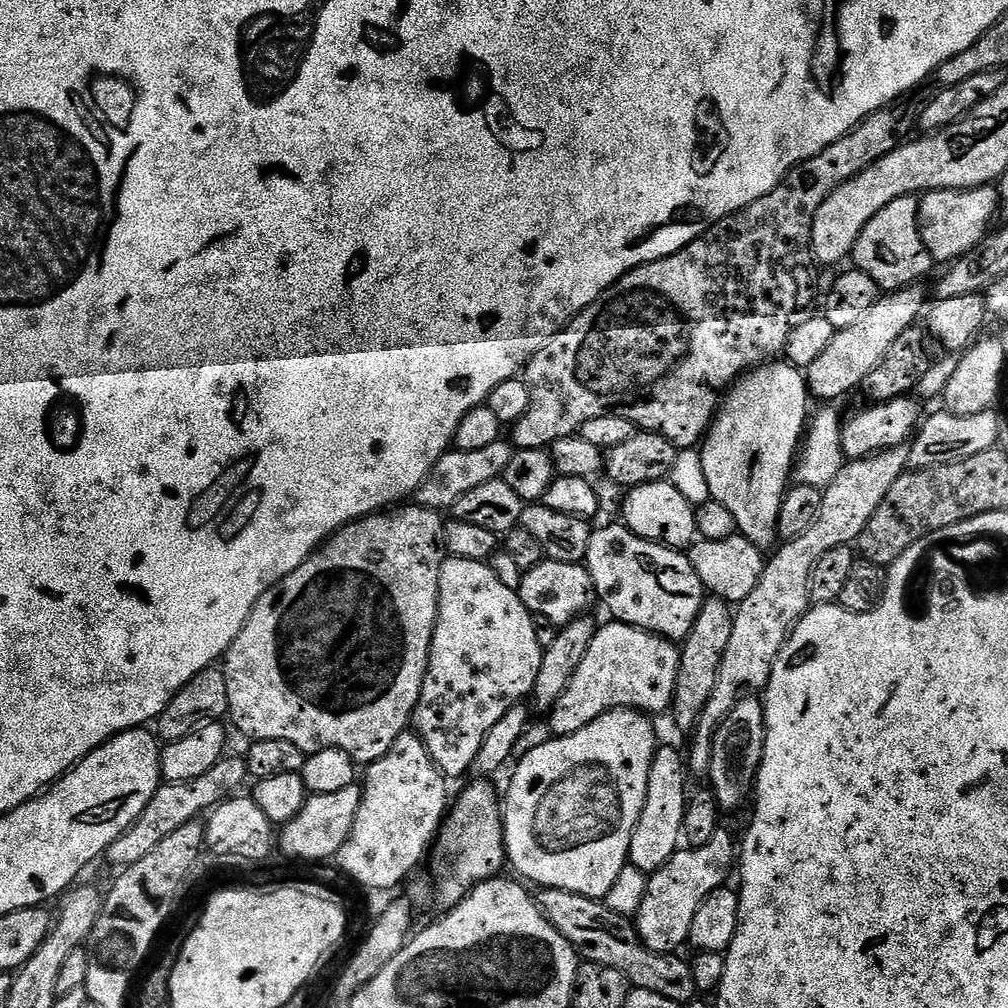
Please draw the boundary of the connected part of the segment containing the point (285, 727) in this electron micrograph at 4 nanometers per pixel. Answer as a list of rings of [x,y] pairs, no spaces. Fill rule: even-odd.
[[[396,506],[391,510],[381,510],[371,516],[361,516],[350,524],[344,525],[338,532],[332,533],[308,561],[298,570],[294,570],[278,587],[272,588],[252,608],[250,618],[246,618],[246,626],[234,638],[222,657],[222,667],[226,674],[226,691],[230,693],[228,716],[232,720],[231,727],[248,736],[249,741],[265,740],[266,738],[283,738],[285,742],[294,742],[298,750],[311,754],[318,750],[337,748],[346,750],[357,765],[372,764],[390,746],[394,746],[394,738],[398,734],[409,731],[412,715],[420,701],[422,682],[428,673],[428,655],[430,642],[434,634],[434,626],[438,618],[438,602],[440,601],[440,571],[446,559],[444,547],[445,517],[433,508]]]

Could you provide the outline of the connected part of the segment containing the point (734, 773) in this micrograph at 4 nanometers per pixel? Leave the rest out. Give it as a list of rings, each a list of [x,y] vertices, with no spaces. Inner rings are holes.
[[[756,698],[741,700],[718,726],[712,739],[712,753],[706,779],[712,783],[710,791],[725,813],[738,811],[747,800],[749,803],[753,795],[756,775],[764,757],[767,729],[764,721],[764,705]]]

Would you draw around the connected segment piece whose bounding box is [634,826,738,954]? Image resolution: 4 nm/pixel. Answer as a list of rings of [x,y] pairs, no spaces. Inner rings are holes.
[[[720,826],[706,846],[684,851],[677,850],[666,866],[648,876],[646,898],[642,898],[642,906],[634,917],[640,941],[652,952],[676,954],[681,951],[680,947],[688,944],[690,926],[694,926],[694,914],[698,914],[714,890],[729,883],[728,875],[731,872],[733,875],[738,860],[738,840],[724,826]]]

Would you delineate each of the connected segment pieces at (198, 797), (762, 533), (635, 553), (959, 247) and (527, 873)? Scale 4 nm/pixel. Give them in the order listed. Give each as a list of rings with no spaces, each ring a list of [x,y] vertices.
[[[231,754],[225,755],[206,774],[199,778],[190,778],[190,782],[164,782],[160,789],[154,794],[150,806],[142,810],[142,814],[128,827],[117,840],[108,848],[106,860],[116,867],[116,870],[123,870],[134,866],[134,862],[142,862],[162,838],[170,838],[174,830],[182,830],[192,820],[200,820],[205,814],[217,808],[220,803],[229,799],[241,791],[244,780],[249,779],[248,765],[243,759],[240,760]]]
[[[787,362],[761,364],[759,368],[743,373],[728,389],[699,449],[702,470],[708,483],[708,496],[722,502],[722,506],[726,506],[730,514],[734,514],[737,533],[762,550],[771,549],[778,540],[778,514],[784,494],[790,487],[788,476],[790,480],[794,472],[794,461],[810,420],[808,400],[810,401],[808,382],[801,369]]]
[[[620,522],[597,527],[590,538],[583,563],[588,569],[595,595],[608,607],[613,621],[629,624],[643,632],[683,642],[702,610],[706,593],[694,566],[683,551],[635,536]]]
[[[995,187],[965,188],[962,192],[954,190],[938,190],[926,192],[919,197],[918,230],[922,234],[922,242],[937,265],[947,266],[960,256],[965,256],[970,250],[980,247],[993,227],[992,219],[998,216],[1000,194]]]
[[[615,708],[612,712],[602,714],[590,722],[590,726],[582,726],[578,734],[548,738],[545,744],[532,748],[524,757],[521,755],[515,761],[516,769],[512,772],[512,781],[508,784],[508,797],[502,800],[502,815],[504,817],[504,850],[509,865],[516,867],[515,875],[525,881],[533,880],[540,884],[541,889],[561,888],[579,896],[589,896],[591,900],[603,901],[608,891],[614,886],[618,874],[622,874],[624,865],[628,863],[630,838],[634,834],[634,826],[642,814],[642,806],[646,802],[646,782],[650,782],[650,766],[658,747],[656,728],[649,717],[635,708]]]

